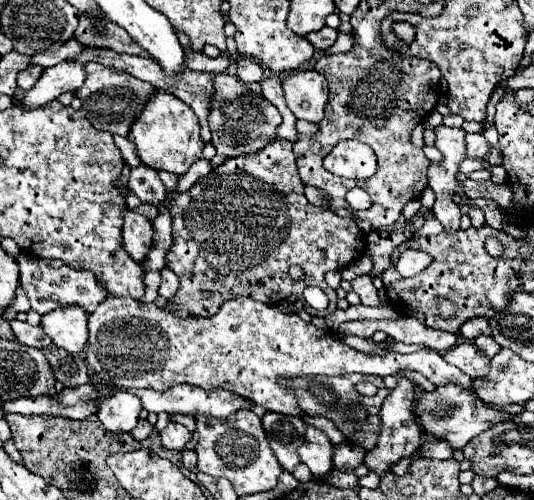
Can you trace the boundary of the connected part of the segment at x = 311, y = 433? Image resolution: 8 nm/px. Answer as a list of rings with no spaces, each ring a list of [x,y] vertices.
[[[307,427],[305,443],[299,445],[301,461],[311,469],[315,477],[323,477],[331,469],[331,441],[317,427]]]

